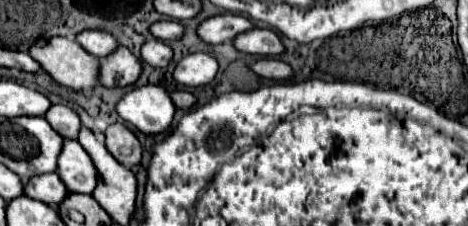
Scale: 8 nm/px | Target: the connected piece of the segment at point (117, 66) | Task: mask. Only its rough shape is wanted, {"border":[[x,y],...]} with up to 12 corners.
{"border":[[124,46],[100,60],[100,82],[124,88],[142,62]]}

